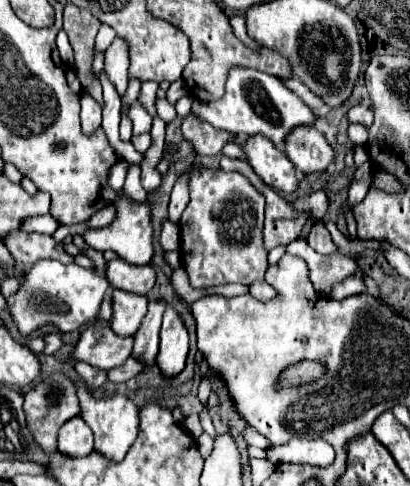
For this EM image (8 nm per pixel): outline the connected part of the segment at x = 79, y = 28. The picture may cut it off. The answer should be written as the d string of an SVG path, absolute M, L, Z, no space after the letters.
M75 4L65 6L65 18L63 18L63 30L69 36L69 42L75 50L75 76L79 78L83 90L93 96L99 106L103 108L103 94L101 94L101 84L93 76L93 56L95 56L95 36L101 26L101 22L87 12L85 8L77 8Z

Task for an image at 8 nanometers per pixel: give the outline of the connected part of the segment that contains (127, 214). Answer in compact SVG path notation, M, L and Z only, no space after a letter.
M112 189L112 204L115 205L115 218L111 226L97 228L97 230L85 230L83 240L93 250L113 250L119 258L123 258L129 264L143 266L149 264L153 258L153 226L151 226L151 202L135 202L123 192Z

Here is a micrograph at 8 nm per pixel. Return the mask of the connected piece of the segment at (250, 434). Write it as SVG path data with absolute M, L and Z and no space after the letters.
M245 428L245 430L243 430L243 436L245 436L245 440L247 440L251 446L257 446L257 448L263 448L263 450L267 450L267 448L271 446L269 440L263 438L255 428Z

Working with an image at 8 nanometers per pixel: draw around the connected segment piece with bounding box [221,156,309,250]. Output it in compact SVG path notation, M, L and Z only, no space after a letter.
M221 156L221 168L241 172L265 196L267 208L265 208L263 236L265 236L265 248L267 250L273 250L275 246L287 246L289 242L293 242L301 236L309 214L307 212L297 212L291 206L291 202L281 198L271 186L267 186L263 180L259 180L259 176L253 172L249 162L231 160L227 156Z

